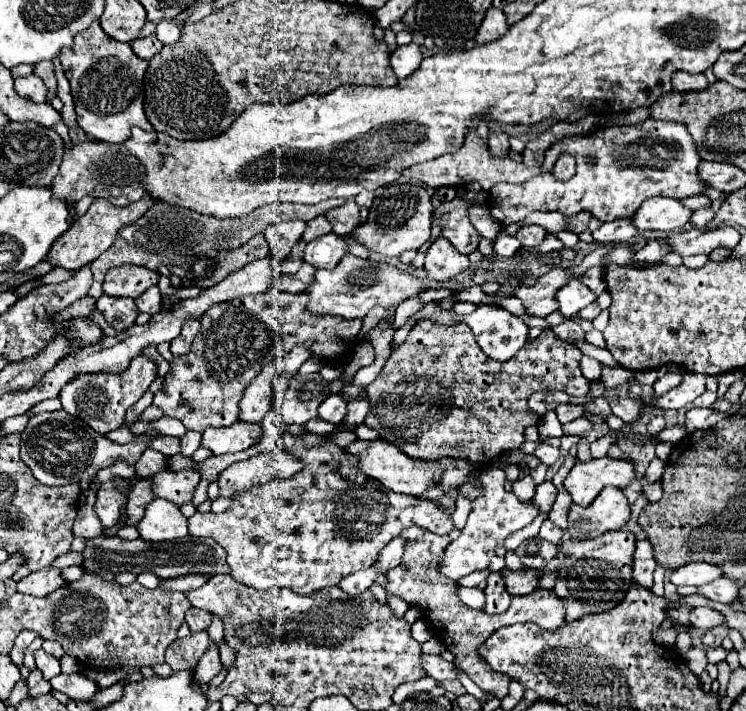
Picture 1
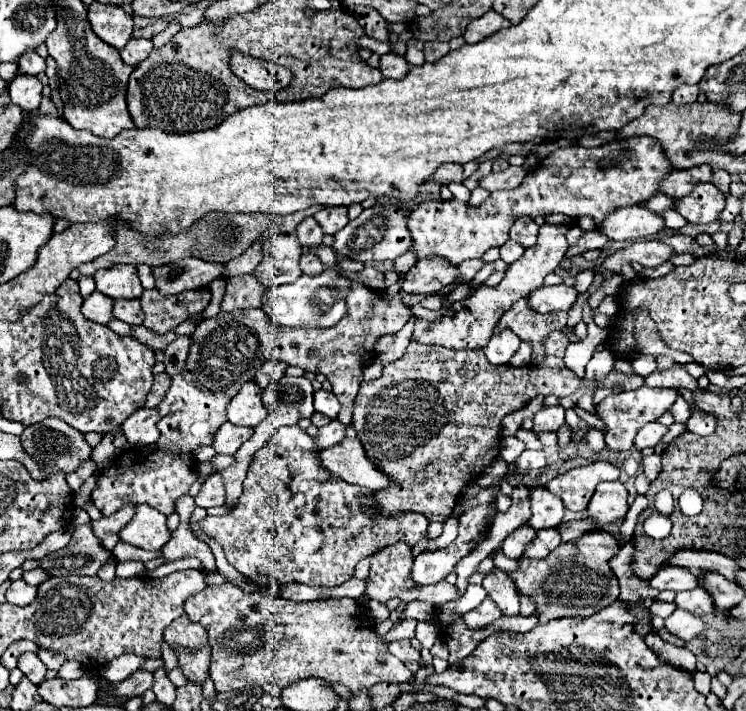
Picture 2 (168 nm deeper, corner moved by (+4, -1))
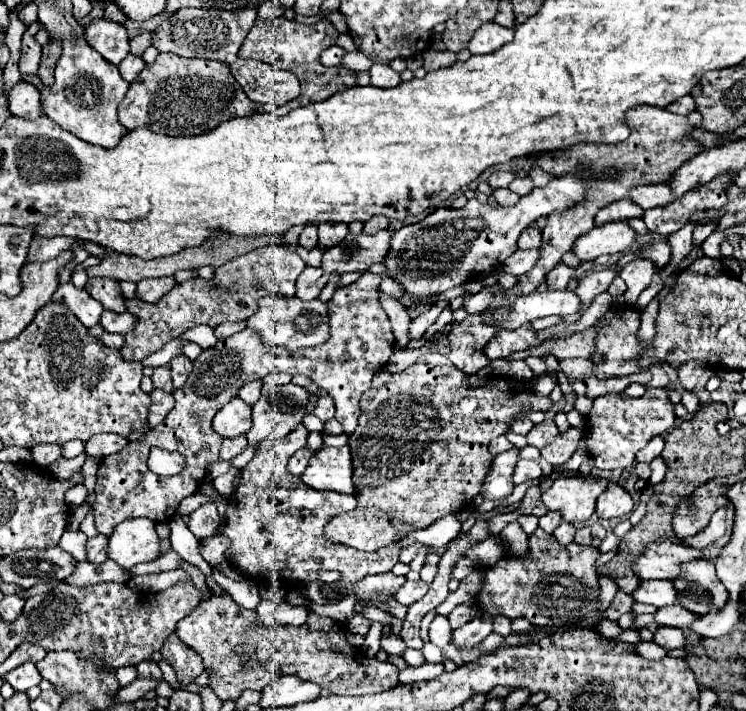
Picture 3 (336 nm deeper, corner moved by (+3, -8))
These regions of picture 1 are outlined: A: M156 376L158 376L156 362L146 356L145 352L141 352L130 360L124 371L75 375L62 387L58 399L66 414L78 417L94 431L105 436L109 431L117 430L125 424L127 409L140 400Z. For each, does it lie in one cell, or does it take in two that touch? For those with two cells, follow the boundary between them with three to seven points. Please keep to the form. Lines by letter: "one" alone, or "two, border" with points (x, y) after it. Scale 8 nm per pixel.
A: one

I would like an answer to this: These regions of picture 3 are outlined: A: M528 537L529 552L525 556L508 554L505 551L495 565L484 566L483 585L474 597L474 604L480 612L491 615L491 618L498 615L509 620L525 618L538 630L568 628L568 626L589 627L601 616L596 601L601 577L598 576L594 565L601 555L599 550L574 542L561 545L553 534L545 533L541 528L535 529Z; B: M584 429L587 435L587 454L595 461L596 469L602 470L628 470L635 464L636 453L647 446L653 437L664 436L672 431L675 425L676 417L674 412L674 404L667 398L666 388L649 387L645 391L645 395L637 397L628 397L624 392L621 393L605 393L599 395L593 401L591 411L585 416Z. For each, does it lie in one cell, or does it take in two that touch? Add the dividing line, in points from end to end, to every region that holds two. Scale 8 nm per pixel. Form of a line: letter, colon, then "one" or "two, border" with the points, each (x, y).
A: one
B: one

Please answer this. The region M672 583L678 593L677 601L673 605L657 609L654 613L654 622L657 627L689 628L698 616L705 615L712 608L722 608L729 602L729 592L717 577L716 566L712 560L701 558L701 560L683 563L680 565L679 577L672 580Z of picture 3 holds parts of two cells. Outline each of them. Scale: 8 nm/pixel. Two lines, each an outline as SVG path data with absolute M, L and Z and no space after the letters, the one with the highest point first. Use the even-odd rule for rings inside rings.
M705 558L680 565L679 577L672 580L678 593L677 603L702 616L712 608L729 602L729 592L716 575L716 566Z
M677 602L673 603L673 605L666 605L663 608L657 609L654 615L654 622L657 627L685 629L685 627L689 628L692 626L694 621L698 619L695 613L691 613L691 610L684 609Z

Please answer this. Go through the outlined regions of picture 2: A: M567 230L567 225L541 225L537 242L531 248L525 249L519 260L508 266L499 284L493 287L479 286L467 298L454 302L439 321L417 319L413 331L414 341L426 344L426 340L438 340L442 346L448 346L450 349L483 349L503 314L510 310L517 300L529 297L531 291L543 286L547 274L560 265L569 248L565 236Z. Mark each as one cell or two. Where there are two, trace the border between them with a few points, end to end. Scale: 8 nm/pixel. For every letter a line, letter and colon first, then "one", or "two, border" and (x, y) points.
A: one

